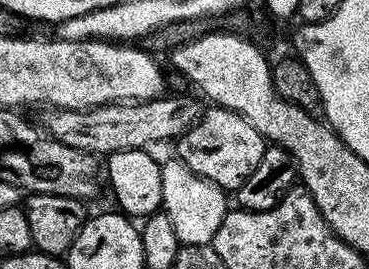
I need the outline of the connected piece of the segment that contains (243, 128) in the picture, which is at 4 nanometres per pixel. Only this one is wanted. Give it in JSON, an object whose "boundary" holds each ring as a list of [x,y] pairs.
{"boundary":[[[210,106],[201,119],[176,140],[176,158],[180,159],[191,173],[211,181],[226,193],[236,193],[255,173],[259,157],[263,157],[267,141],[239,113],[225,107]]]}

